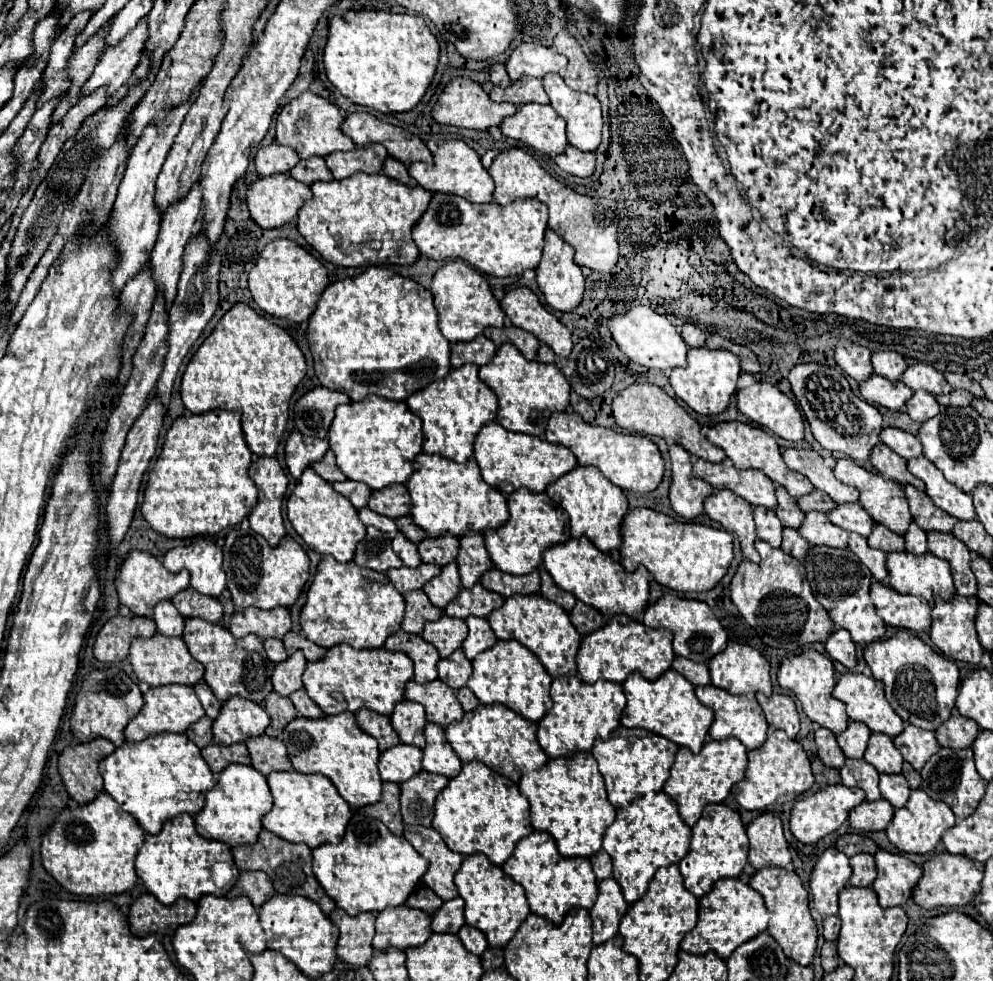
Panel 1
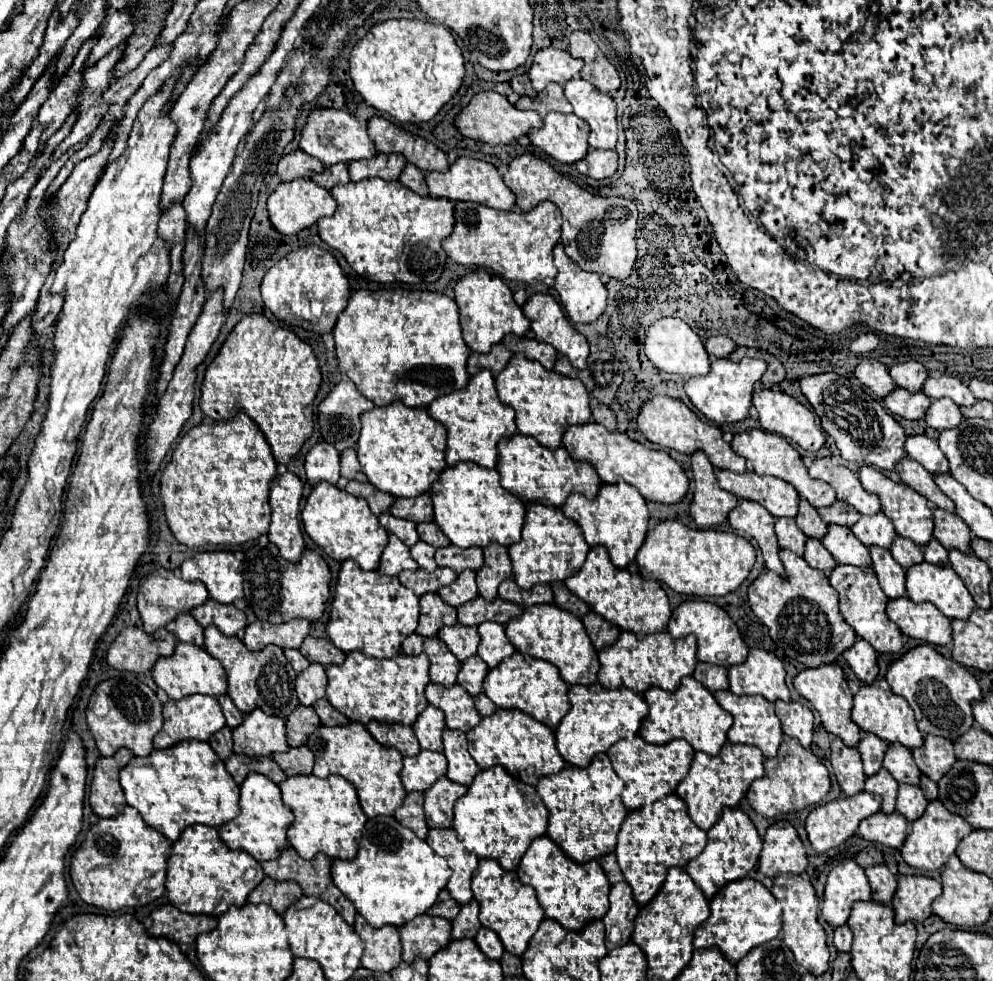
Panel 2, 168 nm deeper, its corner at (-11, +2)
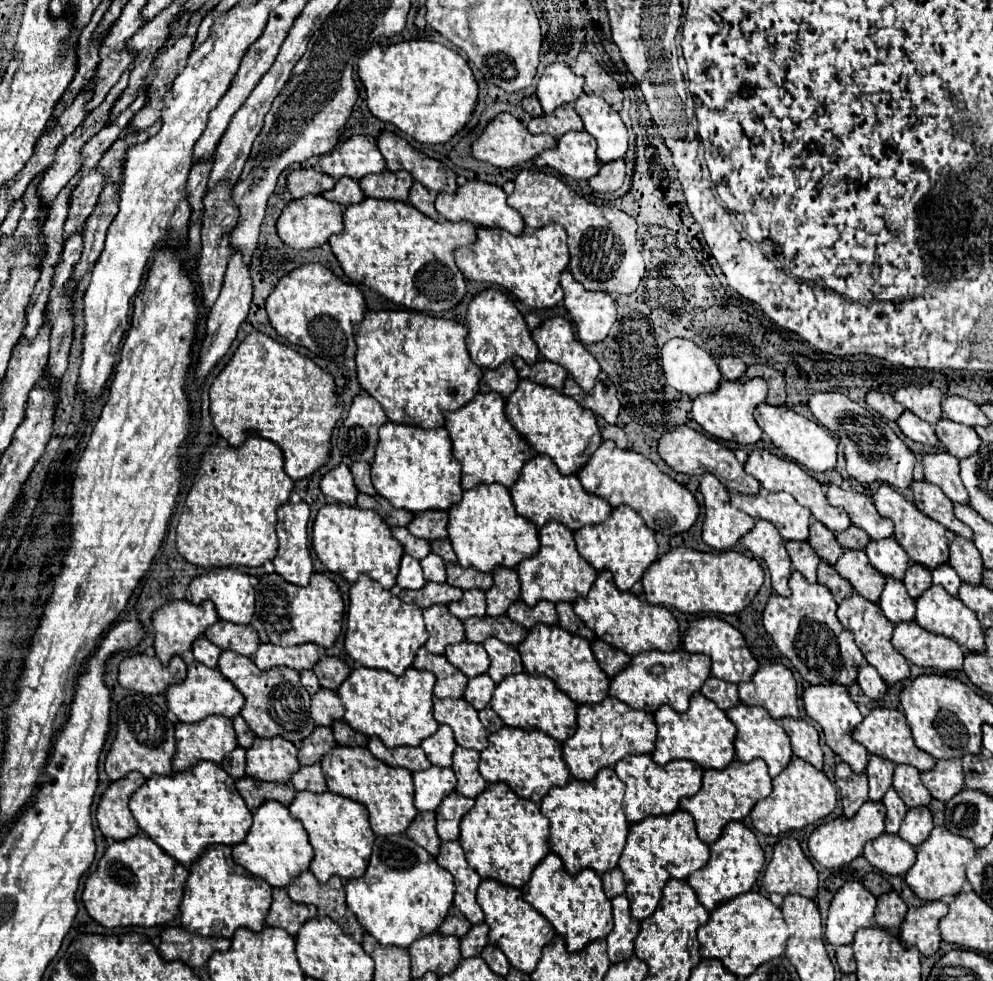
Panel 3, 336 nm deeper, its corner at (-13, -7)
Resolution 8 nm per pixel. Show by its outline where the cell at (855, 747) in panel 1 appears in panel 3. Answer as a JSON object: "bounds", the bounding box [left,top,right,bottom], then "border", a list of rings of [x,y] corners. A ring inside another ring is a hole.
{"bounds":[867,756,895,802],"border":[[[871,756],[869,764],[867,764],[867,776],[869,776],[869,800],[879,802],[883,800],[885,792],[891,788],[893,782],[893,770],[895,764],[879,758],[879,756]]]}

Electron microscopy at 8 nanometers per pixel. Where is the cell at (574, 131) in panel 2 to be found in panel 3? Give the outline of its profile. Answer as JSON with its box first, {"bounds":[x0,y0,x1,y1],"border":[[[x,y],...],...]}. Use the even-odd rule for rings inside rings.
{"bounds":[541,132,601,180],"border":[[[569,132],[557,140],[557,148],[541,154],[547,166],[557,170],[563,176],[575,180],[589,180],[601,168],[597,160],[595,140],[583,132]]]}

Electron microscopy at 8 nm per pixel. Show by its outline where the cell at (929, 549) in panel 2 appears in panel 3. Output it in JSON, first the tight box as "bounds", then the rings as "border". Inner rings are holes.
{"bounds":[933,564,961,596],"border":[[[941,564],[933,572],[933,584],[935,586],[943,586],[951,596],[957,596],[959,586],[961,586],[961,580],[959,580],[957,572],[949,564]]]}

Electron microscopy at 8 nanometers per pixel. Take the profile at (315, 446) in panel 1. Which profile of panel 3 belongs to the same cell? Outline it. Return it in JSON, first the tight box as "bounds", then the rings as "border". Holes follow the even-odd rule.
{"bounds":[321,464,359,506],"border":[[[339,464],[337,468],[333,468],[321,478],[321,492],[325,494],[329,504],[339,502],[347,506],[355,506],[355,498],[359,494],[355,488],[353,476],[345,464]]]}

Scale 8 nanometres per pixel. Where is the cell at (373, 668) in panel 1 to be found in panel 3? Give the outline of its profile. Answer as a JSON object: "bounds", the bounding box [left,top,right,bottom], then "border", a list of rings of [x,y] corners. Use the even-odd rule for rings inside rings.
{"bounds":[337,668,439,748],"border":[[[355,668],[339,686],[337,696],[345,706],[345,722],[353,730],[365,736],[377,736],[387,748],[419,746],[439,728],[433,718],[433,686],[435,676],[427,670],[409,668],[403,676],[395,676],[387,670]]]}

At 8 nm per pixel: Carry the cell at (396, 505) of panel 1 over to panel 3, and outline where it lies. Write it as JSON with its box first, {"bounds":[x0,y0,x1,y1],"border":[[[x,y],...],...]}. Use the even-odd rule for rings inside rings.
{"bounds":[407,512,449,542],"border":[[[419,512],[415,514],[415,520],[407,526],[407,530],[413,536],[433,542],[439,538],[447,538],[447,524],[449,524],[447,512]]]}

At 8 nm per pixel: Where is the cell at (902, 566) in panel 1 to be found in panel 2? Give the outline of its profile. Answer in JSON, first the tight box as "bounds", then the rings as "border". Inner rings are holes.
{"bounds":[907,563,975,619],"border":[[[917,563],[907,569],[907,597],[915,603],[931,601],[949,619],[963,619],[975,609],[975,601],[951,567]]]}

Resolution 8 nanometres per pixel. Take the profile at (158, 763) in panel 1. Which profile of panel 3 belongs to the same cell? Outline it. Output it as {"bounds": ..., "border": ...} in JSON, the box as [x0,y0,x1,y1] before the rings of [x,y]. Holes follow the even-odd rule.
{"bounds":[129,764,251,866],"border":[[[197,764],[191,772],[151,776],[131,798],[129,808],[139,830],[175,862],[191,866],[207,846],[241,844],[251,828],[251,812],[235,788],[235,780],[219,764]]]}

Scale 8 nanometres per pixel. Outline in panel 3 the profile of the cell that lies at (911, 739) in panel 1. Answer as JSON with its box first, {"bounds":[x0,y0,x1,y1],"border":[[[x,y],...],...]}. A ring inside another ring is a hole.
{"bounds":[921,760,965,802],"border":[[[937,760],[931,772],[923,772],[921,780],[933,798],[947,802],[965,788],[961,760]]]}

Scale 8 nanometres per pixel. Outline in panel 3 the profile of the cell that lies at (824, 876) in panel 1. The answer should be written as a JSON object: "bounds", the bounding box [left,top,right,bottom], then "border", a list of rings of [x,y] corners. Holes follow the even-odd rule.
{"bounds":[827,882,875,946],"border":[[[847,882],[833,898],[827,916],[827,940],[833,946],[845,946],[853,942],[859,928],[873,926],[875,896],[861,882]]]}

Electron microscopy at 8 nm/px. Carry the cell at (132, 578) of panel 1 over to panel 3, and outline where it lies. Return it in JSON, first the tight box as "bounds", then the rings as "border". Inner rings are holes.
{"bounds":[153,600,219,664],"border":[[[173,600],[161,606],[159,610],[153,612],[153,628],[155,628],[155,654],[161,660],[161,664],[169,664],[173,656],[183,654],[185,650],[191,650],[193,642],[205,634],[209,626],[213,626],[219,620],[215,612],[215,604],[209,600],[203,602],[201,606],[195,606],[187,600]]]}

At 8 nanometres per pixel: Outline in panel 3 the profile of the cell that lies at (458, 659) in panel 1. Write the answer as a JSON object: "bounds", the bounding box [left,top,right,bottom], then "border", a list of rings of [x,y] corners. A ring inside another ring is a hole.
{"bounds":[465,674,495,710],"border":[[[489,674],[483,676],[475,676],[469,680],[467,690],[465,690],[465,700],[475,708],[475,710],[483,710],[495,690],[495,682],[489,678]]]}

